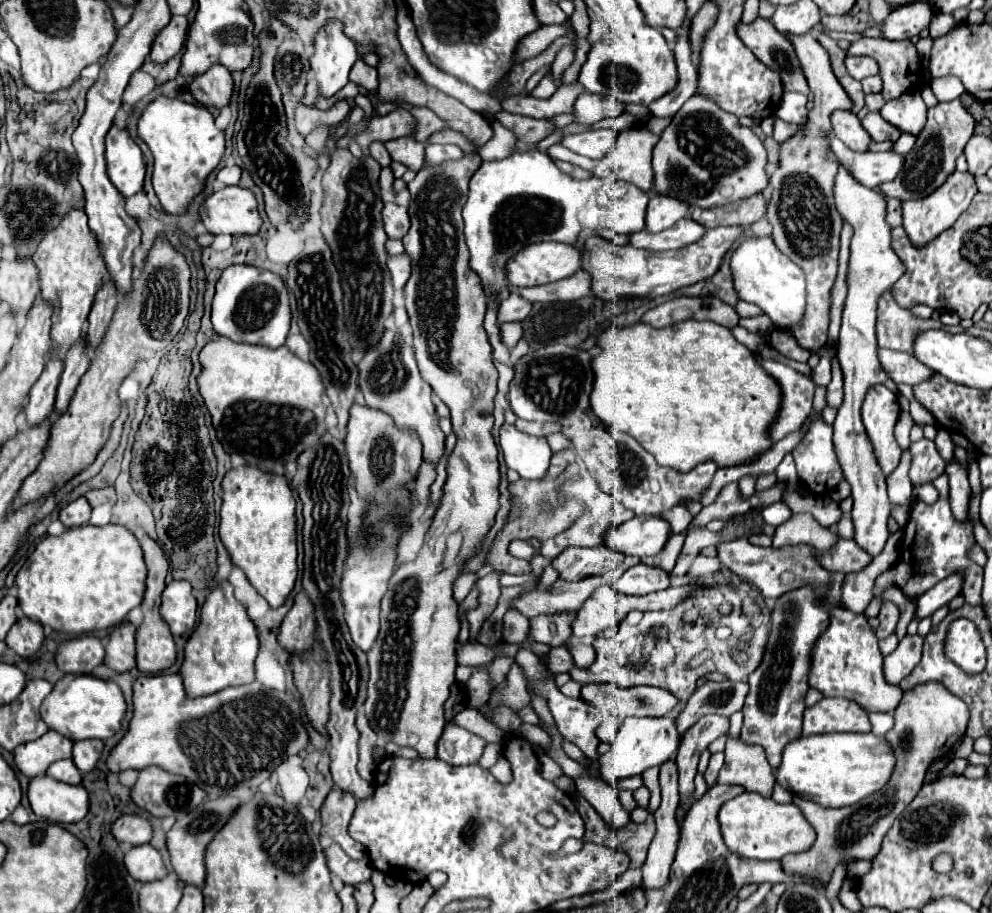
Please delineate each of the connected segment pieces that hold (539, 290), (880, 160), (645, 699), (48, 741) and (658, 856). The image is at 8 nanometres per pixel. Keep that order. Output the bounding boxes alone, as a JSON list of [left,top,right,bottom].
[[508,270,590,302],[828,134,904,188],[582,684,678,744],[14,730,72,778],[642,760,680,888]]

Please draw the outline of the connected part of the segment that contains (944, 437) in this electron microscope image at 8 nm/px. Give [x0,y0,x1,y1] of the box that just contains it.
[936,428,954,462]

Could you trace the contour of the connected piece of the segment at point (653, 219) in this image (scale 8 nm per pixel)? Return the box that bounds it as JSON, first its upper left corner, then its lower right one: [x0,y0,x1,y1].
[646,196,688,232]

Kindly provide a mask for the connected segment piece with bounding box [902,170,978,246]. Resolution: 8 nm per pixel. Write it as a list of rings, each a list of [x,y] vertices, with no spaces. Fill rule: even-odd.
[[[954,170],[946,182],[936,188],[936,192],[932,192],[930,196],[926,198],[920,198],[920,200],[908,200],[908,202],[902,202],[902,218],[904,218],[904,230],[906,234],[910,236],[912,244],[914,246],[924,246],[928,244],[932,238],[936,238],[940,232],[944,232],[946,228],[950,228],[958,216],[970,206],[974,194],[976,194],[976,184],[974,184],[974,176],[972,174],[964,174],[964,172],[958,172]]]

